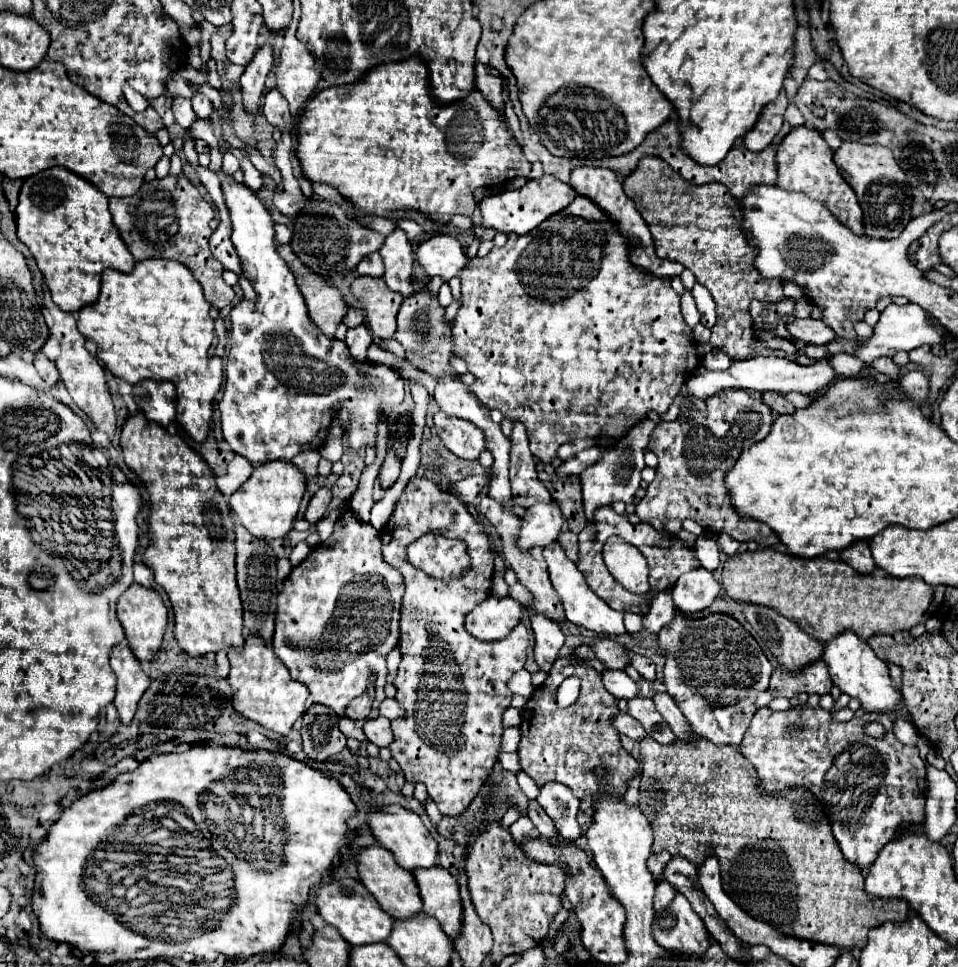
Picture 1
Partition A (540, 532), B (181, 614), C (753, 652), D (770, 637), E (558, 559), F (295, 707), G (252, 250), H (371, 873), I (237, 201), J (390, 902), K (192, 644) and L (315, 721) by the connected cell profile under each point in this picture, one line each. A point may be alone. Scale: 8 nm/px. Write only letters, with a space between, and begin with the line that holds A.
A
B K
C
D
E
F
G I
H J
L

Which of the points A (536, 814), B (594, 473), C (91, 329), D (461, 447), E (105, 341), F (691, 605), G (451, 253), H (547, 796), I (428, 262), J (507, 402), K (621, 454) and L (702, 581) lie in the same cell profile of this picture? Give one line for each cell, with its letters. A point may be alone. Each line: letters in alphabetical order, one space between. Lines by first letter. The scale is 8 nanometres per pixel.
A
B K
C E
D
F L
G I
H
J

